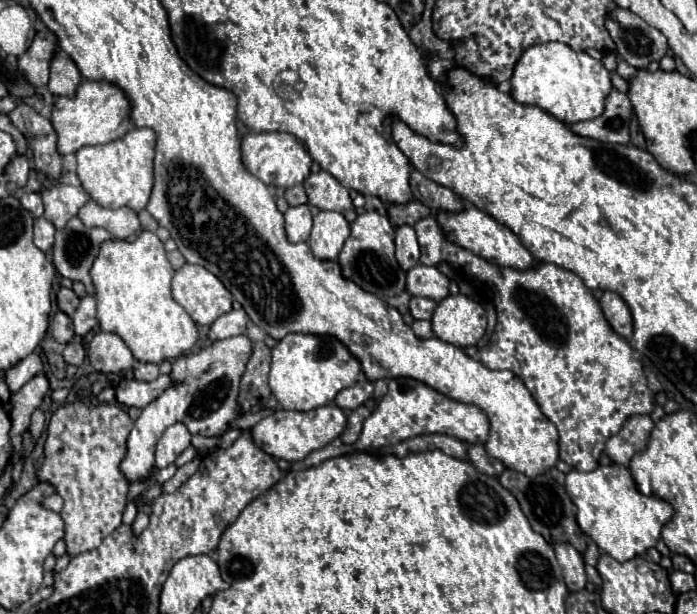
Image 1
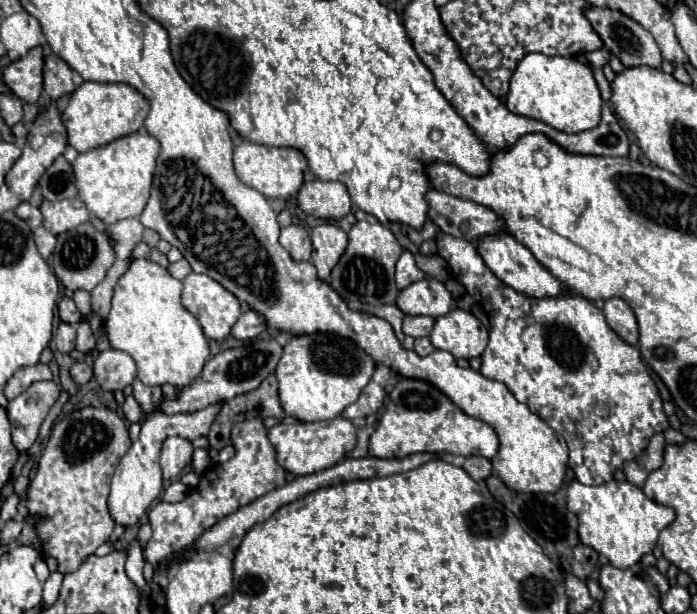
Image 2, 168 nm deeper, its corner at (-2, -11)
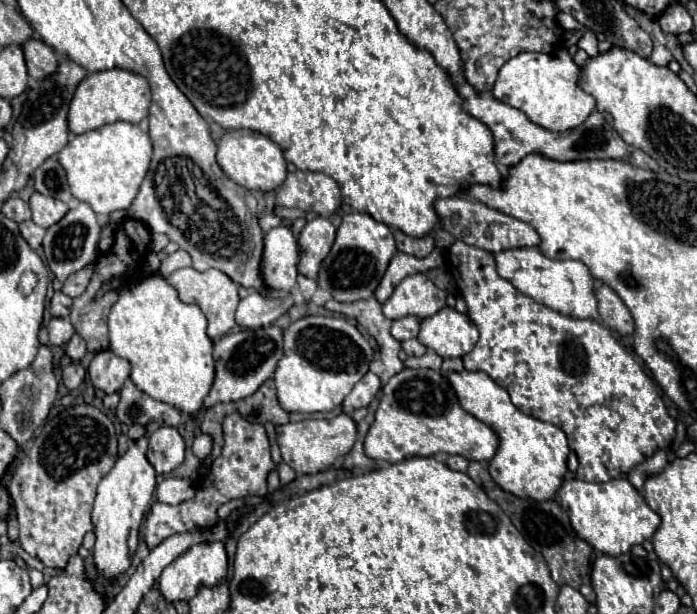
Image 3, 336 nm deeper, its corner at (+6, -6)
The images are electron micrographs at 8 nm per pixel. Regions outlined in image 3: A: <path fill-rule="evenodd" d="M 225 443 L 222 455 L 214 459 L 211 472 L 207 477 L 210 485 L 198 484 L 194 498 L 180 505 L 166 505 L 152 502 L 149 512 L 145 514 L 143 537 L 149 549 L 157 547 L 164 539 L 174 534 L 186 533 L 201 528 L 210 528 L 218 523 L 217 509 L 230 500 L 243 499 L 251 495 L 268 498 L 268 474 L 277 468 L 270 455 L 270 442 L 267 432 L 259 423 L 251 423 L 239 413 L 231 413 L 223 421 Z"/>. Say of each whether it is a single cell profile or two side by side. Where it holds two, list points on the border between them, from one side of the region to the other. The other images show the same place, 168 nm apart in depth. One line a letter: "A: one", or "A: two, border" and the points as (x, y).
A: one

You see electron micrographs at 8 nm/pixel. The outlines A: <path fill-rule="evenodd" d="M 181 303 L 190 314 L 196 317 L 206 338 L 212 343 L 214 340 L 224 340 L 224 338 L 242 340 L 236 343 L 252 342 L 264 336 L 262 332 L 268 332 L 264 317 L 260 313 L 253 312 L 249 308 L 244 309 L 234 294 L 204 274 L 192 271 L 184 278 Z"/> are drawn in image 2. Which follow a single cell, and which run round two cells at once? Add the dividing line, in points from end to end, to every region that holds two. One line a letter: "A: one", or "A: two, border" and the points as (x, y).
A: two, border (244, 309), (231, 326), (230, 337)

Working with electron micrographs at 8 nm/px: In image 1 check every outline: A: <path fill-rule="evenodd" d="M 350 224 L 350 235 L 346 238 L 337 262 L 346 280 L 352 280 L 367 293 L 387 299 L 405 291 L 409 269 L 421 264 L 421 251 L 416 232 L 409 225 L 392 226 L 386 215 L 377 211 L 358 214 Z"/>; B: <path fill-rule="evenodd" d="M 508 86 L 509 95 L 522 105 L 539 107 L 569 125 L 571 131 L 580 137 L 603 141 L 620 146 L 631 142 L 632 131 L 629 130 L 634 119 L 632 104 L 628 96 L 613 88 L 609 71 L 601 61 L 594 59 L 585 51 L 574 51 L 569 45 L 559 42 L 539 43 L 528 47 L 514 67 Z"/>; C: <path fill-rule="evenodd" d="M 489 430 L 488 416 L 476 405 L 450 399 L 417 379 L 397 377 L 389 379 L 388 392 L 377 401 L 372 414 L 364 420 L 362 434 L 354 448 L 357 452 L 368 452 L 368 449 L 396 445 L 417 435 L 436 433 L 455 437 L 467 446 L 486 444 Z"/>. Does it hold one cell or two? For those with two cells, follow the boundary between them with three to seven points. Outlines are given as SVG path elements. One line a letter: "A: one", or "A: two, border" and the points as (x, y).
A: two, border (396, 227), (394, 230), (394, 255), (397, 264), (406, 272)
B: two, border (612, 87), (605, 96), (602, 111), (597, 116), (588, 120), (572, 122), (569, 125)
C: one

